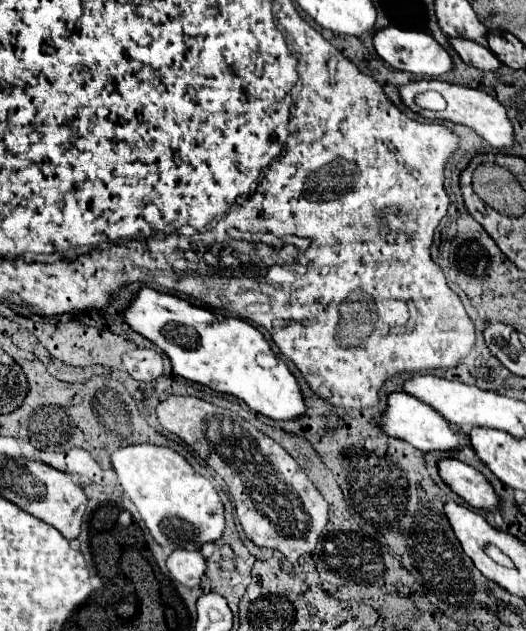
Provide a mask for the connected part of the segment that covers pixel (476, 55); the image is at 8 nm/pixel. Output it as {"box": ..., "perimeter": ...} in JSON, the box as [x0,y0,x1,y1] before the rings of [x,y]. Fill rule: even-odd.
{"box":[450,37,502,71],"perimeter":[[[460,37],[450,39],[450,43],[466,65],[472,65],[482,71],[496,71],[502,67],[502,63],[494,57],[494,53],[486,45],[480,45],[476,41],[468,41],[468,39],[460,39]]]}

